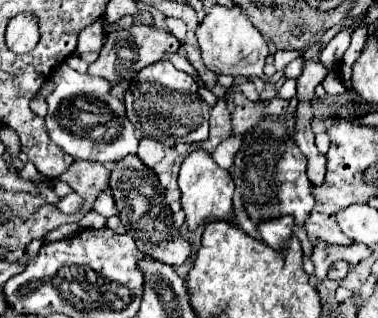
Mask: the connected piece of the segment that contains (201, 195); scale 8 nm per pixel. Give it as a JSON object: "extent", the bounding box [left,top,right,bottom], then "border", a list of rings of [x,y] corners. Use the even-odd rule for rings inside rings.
{"extent":[178,150,234,230],"border":[[[194,150],[184,158],[178,174],[178,184],[182,192],[182,210],[186,212],[190,230],[210,220],[228,220],[228,214],[232,212],[234,180],[230,172],[220,168],[206,150]]]}

